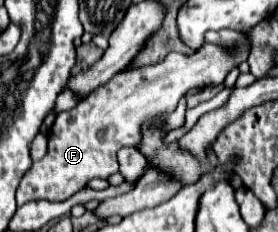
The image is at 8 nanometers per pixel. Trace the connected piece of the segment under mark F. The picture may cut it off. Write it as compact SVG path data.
M204 44L192 56L170 52L160 64L130 68L114 76L108 84L100 86L72 110L56 116L48 134L46 156L32 164L18 186L18 206L30 200L62 202L82 190L92 178L112 176L119 171L118 150L124 146L136 146L140 142L140 126L144 122L173 112L178 100L194 88L206 90L212 86L222 86L228 72L246 62L248 54L250 46L246 44L232 48Z

